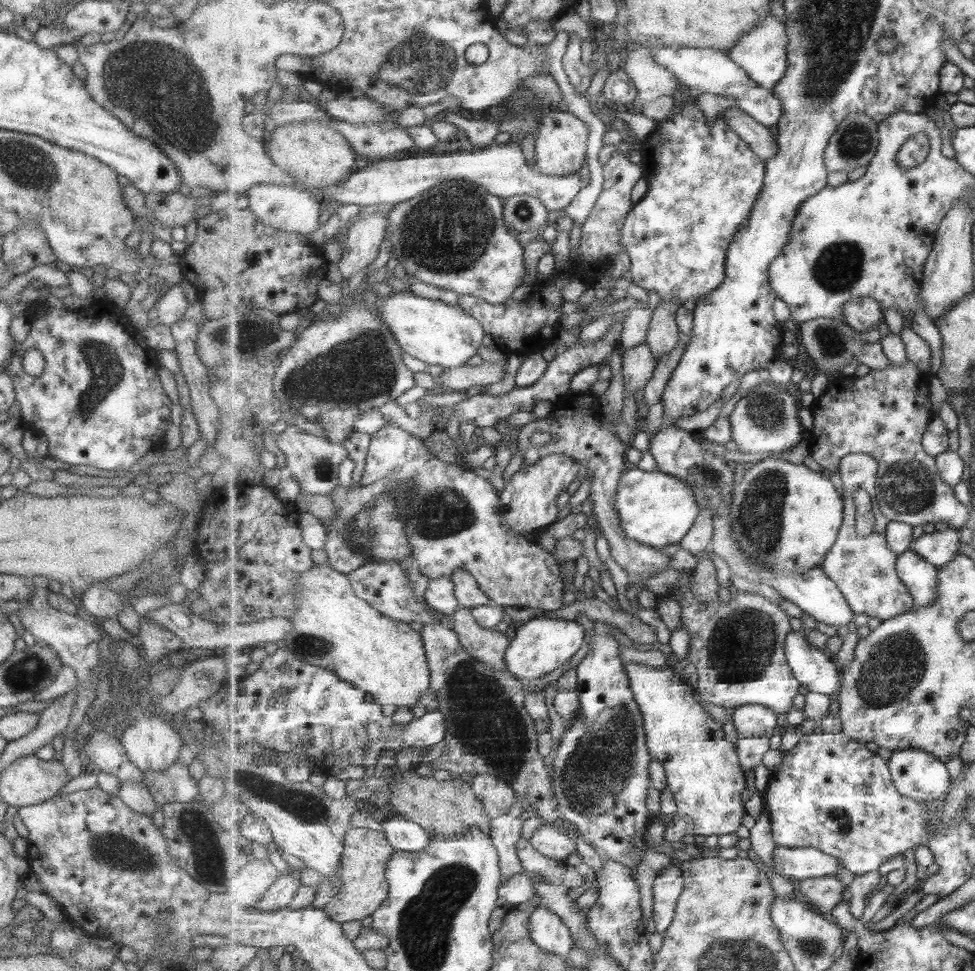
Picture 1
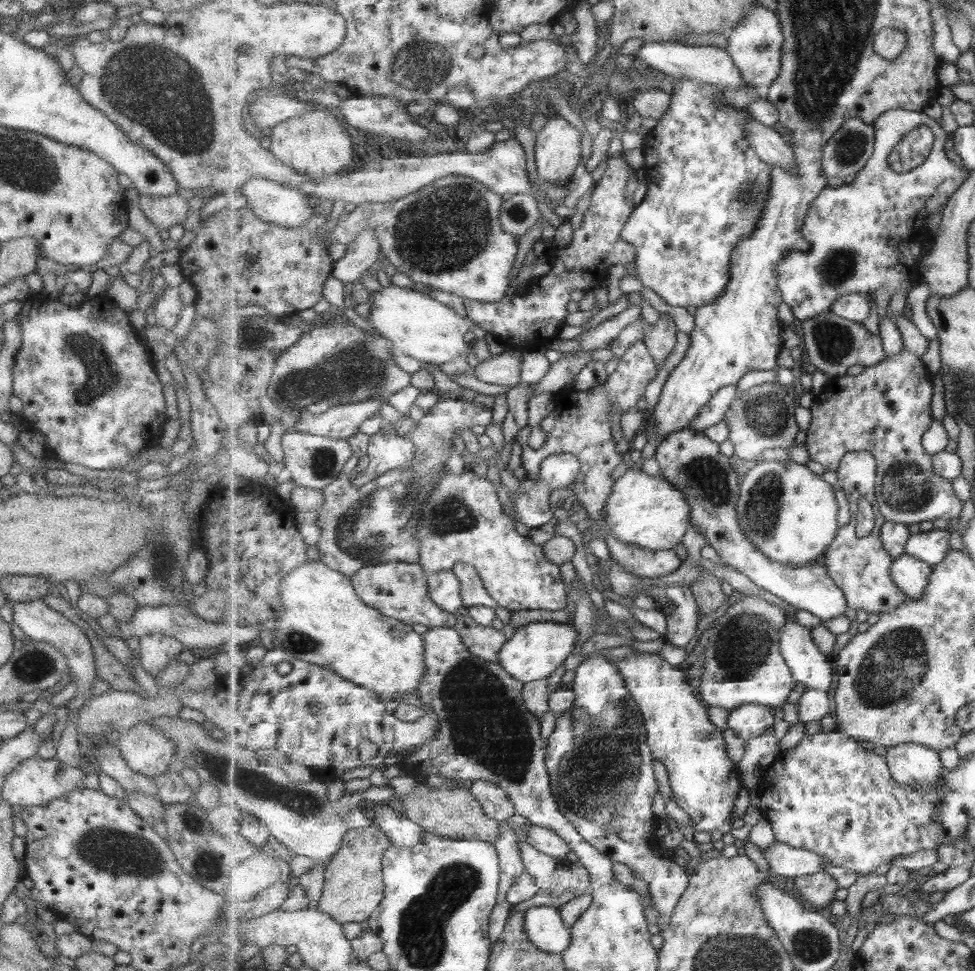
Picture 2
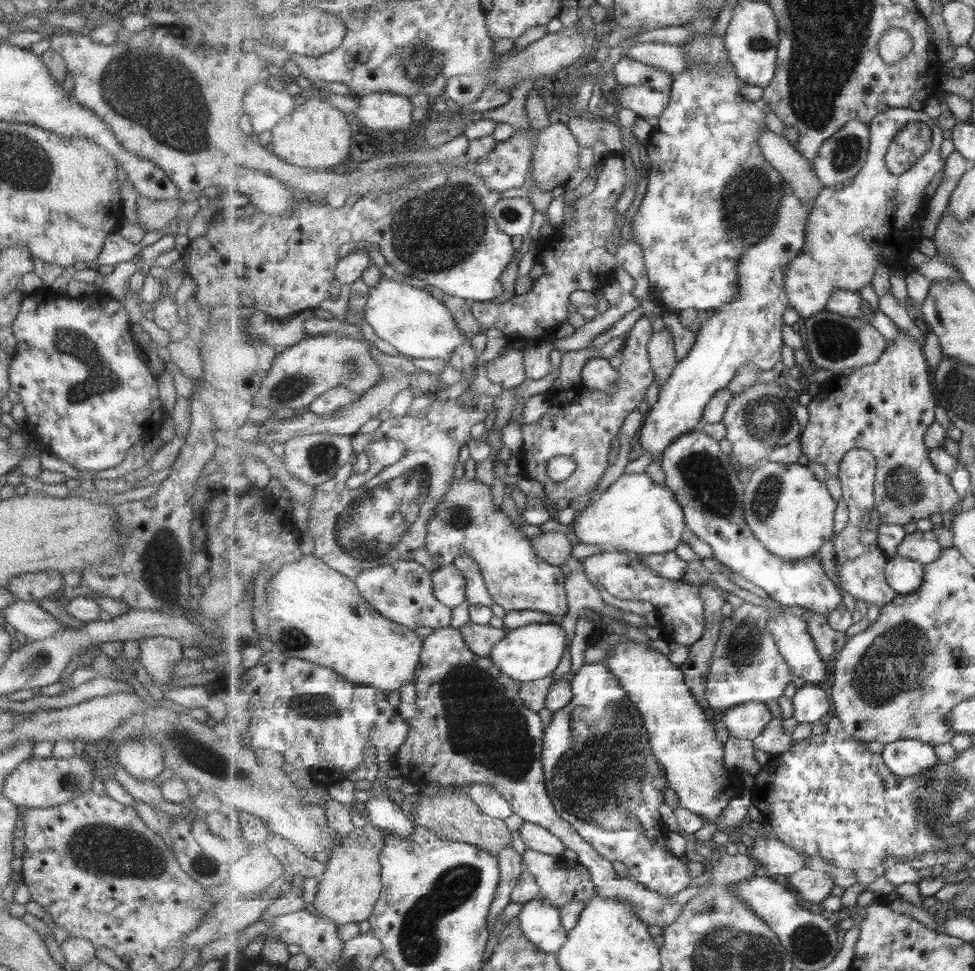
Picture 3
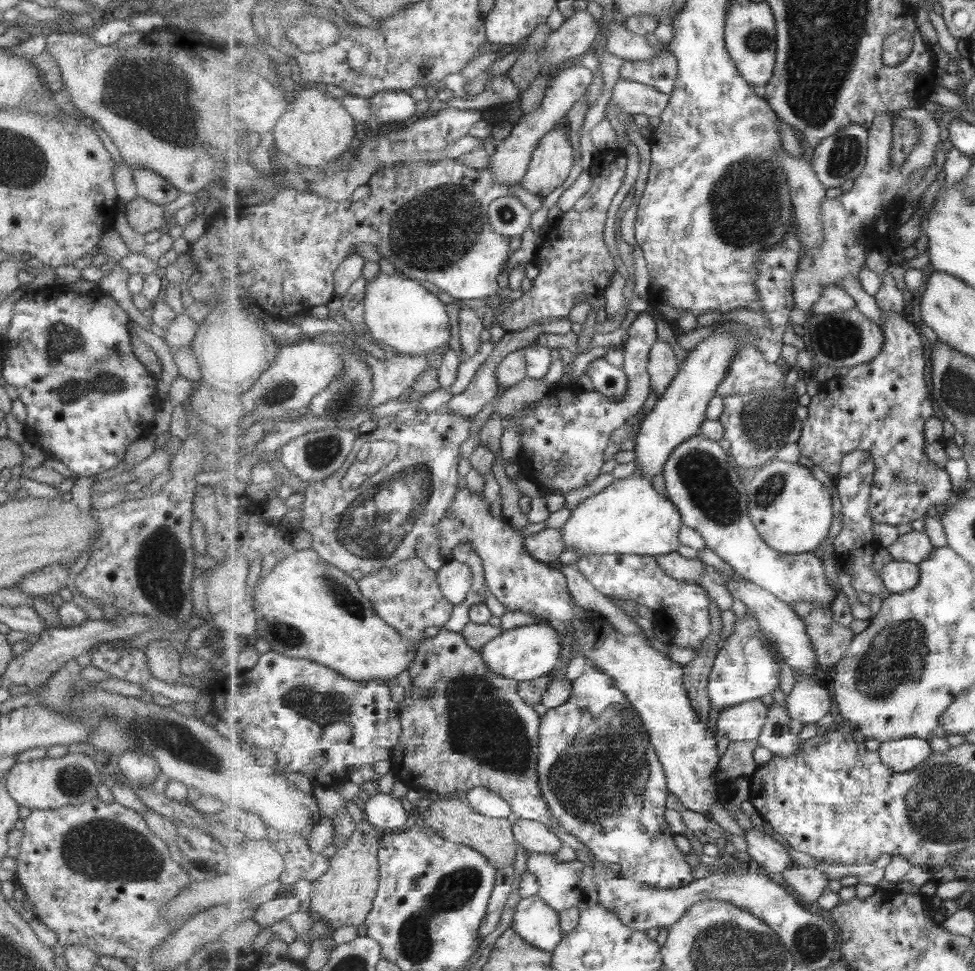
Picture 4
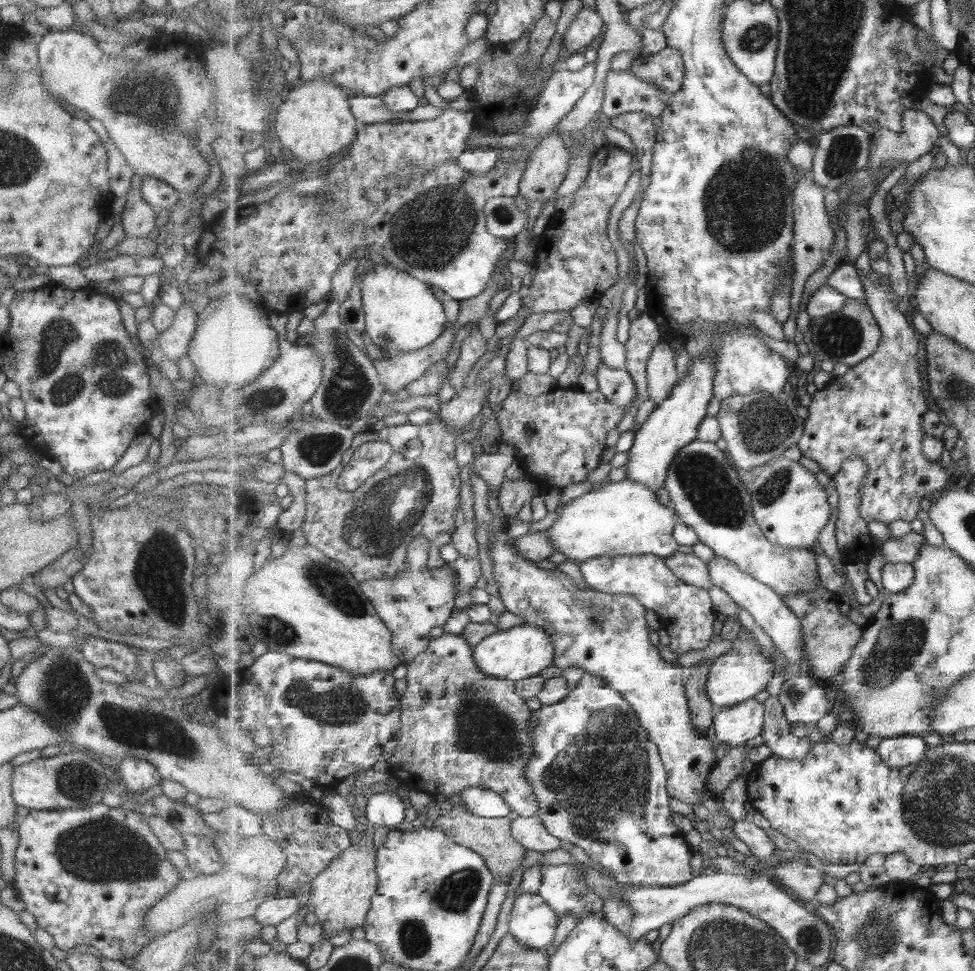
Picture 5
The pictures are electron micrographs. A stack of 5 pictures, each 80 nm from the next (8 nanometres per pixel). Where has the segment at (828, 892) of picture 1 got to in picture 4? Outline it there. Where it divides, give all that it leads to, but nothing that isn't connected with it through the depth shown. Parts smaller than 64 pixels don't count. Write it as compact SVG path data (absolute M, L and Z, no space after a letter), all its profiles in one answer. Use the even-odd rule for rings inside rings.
M797 864L791 865L782 876L793 893L809 903L819 900L830 879L819 867L800 868Z

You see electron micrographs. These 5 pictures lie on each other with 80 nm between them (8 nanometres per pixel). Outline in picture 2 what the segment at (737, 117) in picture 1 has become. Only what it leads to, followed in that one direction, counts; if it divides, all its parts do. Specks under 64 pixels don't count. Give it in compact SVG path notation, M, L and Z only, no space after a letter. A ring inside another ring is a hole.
M755 119L746 122L746 129L750 142L763 162L773 166L780 166L785 170L797 168L795 152L791 150L789 142L772 127L765 126Z

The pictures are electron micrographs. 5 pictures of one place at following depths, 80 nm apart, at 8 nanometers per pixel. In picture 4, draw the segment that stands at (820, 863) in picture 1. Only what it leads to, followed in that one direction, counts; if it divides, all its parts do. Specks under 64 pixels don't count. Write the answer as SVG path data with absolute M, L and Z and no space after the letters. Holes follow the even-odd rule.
M754 827L744 830L744 832L744 838L747 842L745 856L753 858L762 867L762 871L785 873L791 865L795 865L787 848L784 848L771 835Z

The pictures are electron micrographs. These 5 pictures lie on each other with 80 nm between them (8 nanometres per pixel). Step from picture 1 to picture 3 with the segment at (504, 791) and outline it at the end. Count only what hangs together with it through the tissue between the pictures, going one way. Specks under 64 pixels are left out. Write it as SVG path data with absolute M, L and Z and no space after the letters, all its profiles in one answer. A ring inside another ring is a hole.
M475 784L468 790L470 797L478 807L495 820L505 820L514 813L510 802L491 785Z

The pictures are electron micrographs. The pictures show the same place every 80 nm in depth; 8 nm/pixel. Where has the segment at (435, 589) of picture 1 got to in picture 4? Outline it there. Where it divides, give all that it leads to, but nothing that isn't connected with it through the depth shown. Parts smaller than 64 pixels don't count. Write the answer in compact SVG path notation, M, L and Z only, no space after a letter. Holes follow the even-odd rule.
M454 558L448 560L437 574L444 597L453 605L461 604L468 597L474 587L473 578L471 566Z

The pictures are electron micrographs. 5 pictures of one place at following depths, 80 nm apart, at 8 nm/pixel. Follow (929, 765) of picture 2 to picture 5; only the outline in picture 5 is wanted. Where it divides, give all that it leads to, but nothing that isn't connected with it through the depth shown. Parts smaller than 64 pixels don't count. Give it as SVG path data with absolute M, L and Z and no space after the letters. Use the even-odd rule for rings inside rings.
M919 735L885 737L876 748L887 766L895 767L899 770L921 761L927 749L926 739Z

